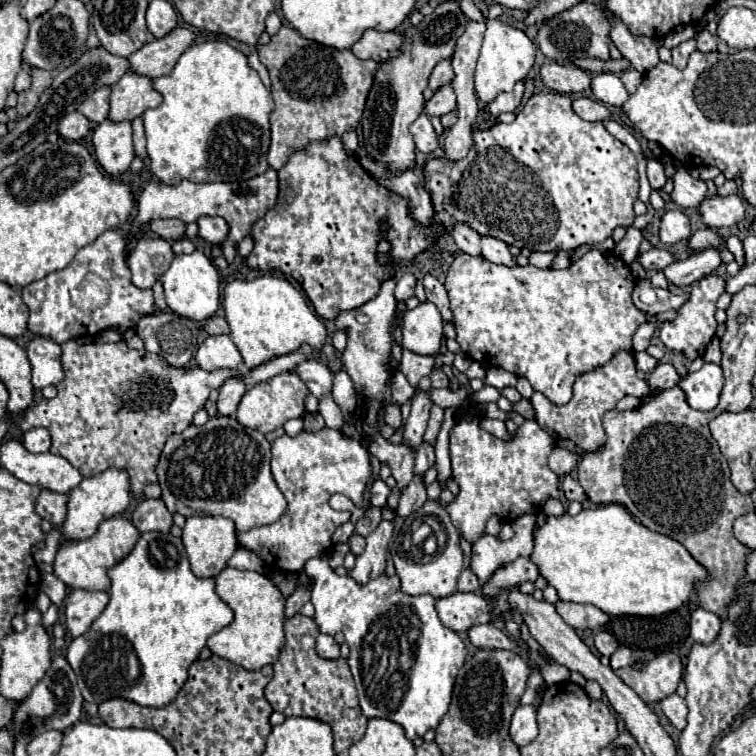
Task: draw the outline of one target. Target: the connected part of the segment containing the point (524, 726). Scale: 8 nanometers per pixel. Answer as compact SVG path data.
M532 705L518 707L512 715L510 723L510 739L522 749L528 743L532 743L538 735L538 723L536 723L536 709Z

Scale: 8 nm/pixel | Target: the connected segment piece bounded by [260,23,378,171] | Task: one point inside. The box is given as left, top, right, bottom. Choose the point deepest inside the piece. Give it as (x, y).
(319, 92)

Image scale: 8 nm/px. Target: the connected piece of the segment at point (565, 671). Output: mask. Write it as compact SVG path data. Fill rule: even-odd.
M548 663L542 667L542 677L544 677L546 685L556 685L556 683L570 679L570 669L564 665L558 665L558 663Z

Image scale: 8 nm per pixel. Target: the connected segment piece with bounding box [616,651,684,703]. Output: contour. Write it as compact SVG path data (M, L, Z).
M660 653L654 657L644 669L634 667L620 667L616 669L616 675L638 693L638 697L644 703L656 703L672 693L676 693L676 687L682 679L682 661L676 653Z

